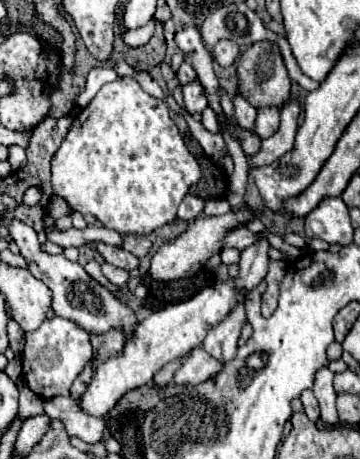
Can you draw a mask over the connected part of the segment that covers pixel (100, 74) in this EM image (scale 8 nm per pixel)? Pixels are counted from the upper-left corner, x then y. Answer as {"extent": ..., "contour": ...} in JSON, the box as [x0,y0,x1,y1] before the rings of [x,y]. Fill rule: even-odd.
{"extent":[76,67,120,107],"contour":[[[96,67],[96,69],[92,69],[88,73],[88,79],[86,79],[86,89],[84,89],[84,93],[80,93],[76,103],[80,107],[86,107],[94,99],[94,95],[100,91],[100,87],[104,83],[110,83],[110,81],[116,81],[116,79],[120,79],[120,75],[114,69],[110,69],[110,67]]]}

